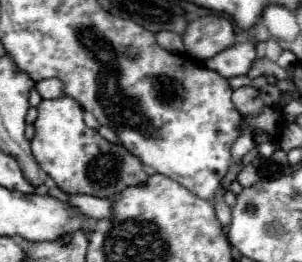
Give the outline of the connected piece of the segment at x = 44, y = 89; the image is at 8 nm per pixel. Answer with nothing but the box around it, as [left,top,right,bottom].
[36,79,64,99]

